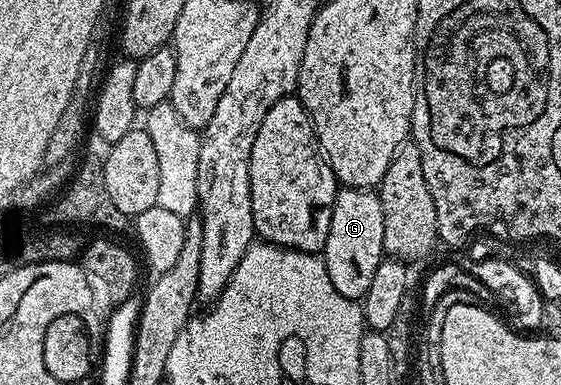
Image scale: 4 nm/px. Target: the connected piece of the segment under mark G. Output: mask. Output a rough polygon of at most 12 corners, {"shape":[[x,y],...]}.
{"shape":[[337,190],[322,252],[334,289],[363,300],[385,257],[379,194]]}

